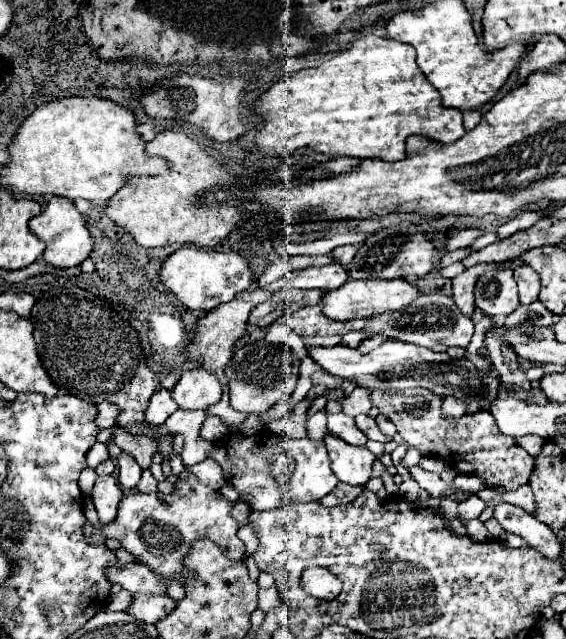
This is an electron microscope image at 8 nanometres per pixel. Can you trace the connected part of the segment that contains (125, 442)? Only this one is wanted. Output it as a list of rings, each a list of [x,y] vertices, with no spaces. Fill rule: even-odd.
[[[114,427],[114,443],[120,445],[122,451],[130,453],[142,465],[142,469],[150,469],[152,457],[158,451],[156,437],[134,435],[130,431],[124,431],[122,427]]]

